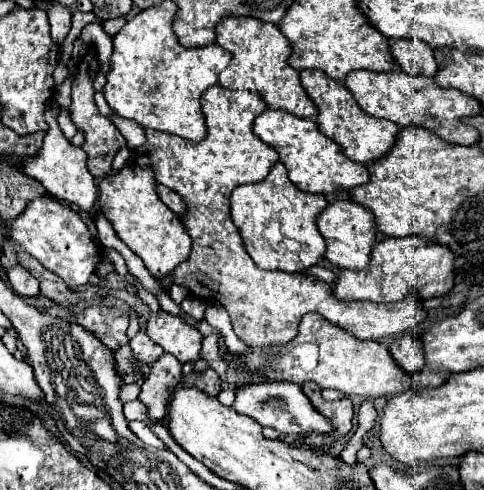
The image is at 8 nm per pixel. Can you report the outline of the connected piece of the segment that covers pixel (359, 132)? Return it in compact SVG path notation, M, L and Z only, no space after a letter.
M300 70L300 82L302 82L302 88L306 90L306 94L310 96L310 100L318 108L314 122L320 126L324 136L328 136L330 140L334 140L340 146L344 156L348 156L354 162L368 164L368 162L382 158L394 146L400 128L390 120L380 120L380 118L372 118L372 116L364 114L356 106L354 96L346 90L346 86L342 82L328 78L320 70Z

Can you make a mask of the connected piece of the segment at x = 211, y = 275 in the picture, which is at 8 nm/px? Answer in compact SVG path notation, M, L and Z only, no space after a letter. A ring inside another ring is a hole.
M218 84L202 94L200 104L208 128L202 142L146 130L146 144L132 150L138 166L152 168L154 178L178 192L186 202L186 212L180 216L180 222L192 238L192 252L188 260L172 272L174 284L184 286L190 294L202 300L222 304L232 320L236 336L248 346L280 346L294 340L300 318L308 312L320 314L328 322L348 330L354 338L374 342L408 332L426 320L428 312L422 308L418 294L408 294L408 298L392 304L344 302L334 296L328 284L314 276L256 268L230 218L228 198L236 186L264 180L274 162L278 162L276 150L252 134L252 122L266 110L266 104L256 92L228 90ZM216 212L220 214L216 216Z

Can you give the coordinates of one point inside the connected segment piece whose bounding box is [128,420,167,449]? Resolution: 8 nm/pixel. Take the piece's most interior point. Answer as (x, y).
(139, 428)

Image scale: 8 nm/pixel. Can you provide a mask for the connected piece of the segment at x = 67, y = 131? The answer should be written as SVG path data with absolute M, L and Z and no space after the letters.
M59 106L59 108L60 108L60 113L57 119L59 127L62 130L65 137L68 140L71 140L76 134L77 129L74 126L73 122L71 121L70 117L64 117L64 116L69 116L67 110L61 106Z

